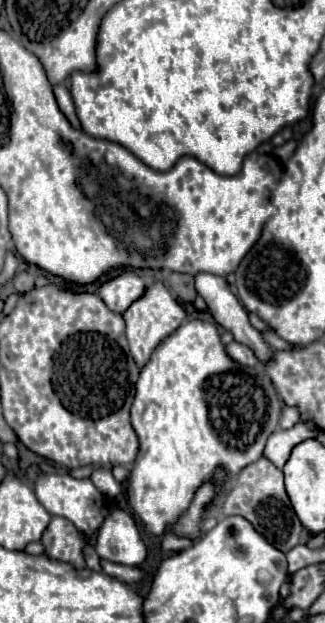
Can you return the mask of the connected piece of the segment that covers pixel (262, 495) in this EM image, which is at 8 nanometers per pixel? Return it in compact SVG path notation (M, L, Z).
M264 456L260 460L248 464L246 468L242 468L242 472L232 480L232 484L222 500L222 512L226 516L230 516L230 514L244 516L246 520L250 520L254 524L254 528L258 532L262 532L282 552L288 552L290 548L294 548L300 542L300 536L304 532L304 526L296 518L296 512L292 510L290 498L286 494L282 470L276 468Z

